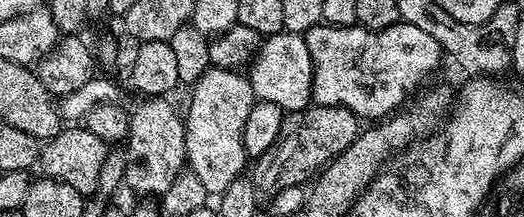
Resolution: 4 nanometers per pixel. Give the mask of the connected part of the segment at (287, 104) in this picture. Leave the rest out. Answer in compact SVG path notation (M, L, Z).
M281 30L274 35L267 35L261 40L261 47L255 53L248 67L248 78L254 90L255 100L272 101L287 111L302 111L311 106L314 94L314 66L312 53L308 53L305 34Z

